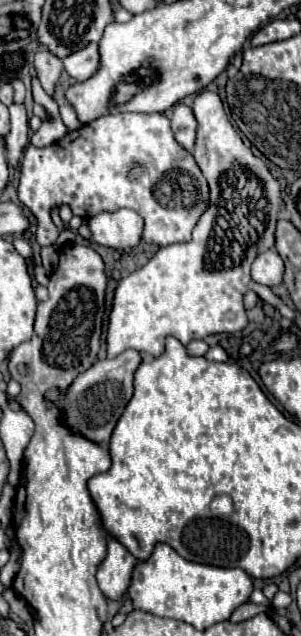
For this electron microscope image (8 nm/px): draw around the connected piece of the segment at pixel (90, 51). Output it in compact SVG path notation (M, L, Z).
M89 43L85 49L69 55L63 65L75 81L87 81L99 71L99 45Z

